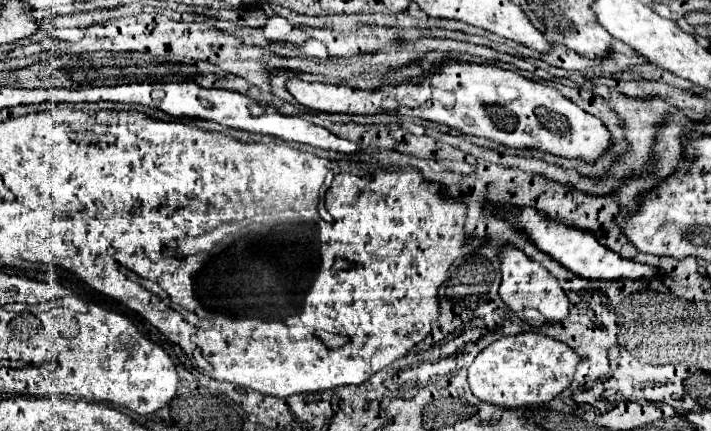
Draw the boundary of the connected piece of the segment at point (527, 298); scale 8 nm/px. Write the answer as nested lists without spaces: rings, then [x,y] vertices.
[[[503,244],[499,248],[499,260],[501,260],[501,283],[499,296],[523,322],[531,326],[541,326],[549,322],[559,322],[569,314],[569,299],[559,286],[557,278],[551,276],[539,262],[531,260],[525,252],[511,244]]]

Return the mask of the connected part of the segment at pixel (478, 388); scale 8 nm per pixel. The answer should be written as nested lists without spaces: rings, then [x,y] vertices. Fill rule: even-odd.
[[[535,332],[503,336],[489,344],[468,367],[471,392],[481,402],[503,410],[531,408],[551,402],[567,390],[575,378],[579,356],[563,342]],[[491,392],[491,396],[487,396]]]

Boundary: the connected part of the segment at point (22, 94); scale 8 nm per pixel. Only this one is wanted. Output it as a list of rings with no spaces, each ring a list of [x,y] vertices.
[[[1,88],[1,104],[17,106],[17,104],[39,104],[43,102],[43,88],[35,90],[19,90],[19,88]]]

